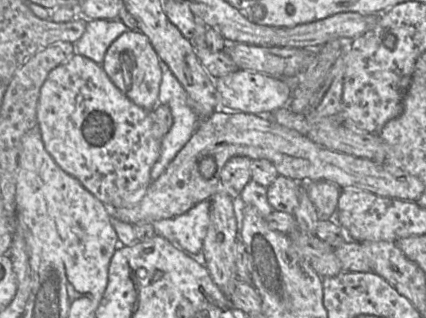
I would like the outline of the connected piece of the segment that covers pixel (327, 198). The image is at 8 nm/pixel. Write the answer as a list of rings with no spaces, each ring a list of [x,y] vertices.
[[[305,182],[307,194],[313,203],[319,220],[332,220],[336,216],[341,188],[331,182]]]

